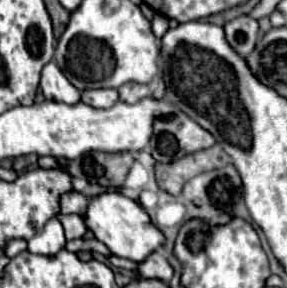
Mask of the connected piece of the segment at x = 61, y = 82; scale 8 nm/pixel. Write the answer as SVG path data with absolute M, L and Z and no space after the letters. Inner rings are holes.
M50 61L44 67L40 87L42 87L44 97L50 101L60 101L68 105L74 105L80 101L80 91L64 77L64 73L60 71L60 67L54 61Z

